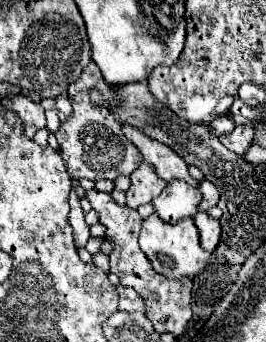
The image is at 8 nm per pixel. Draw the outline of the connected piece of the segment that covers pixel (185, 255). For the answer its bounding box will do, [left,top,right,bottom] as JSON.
[139,214,211,280]

